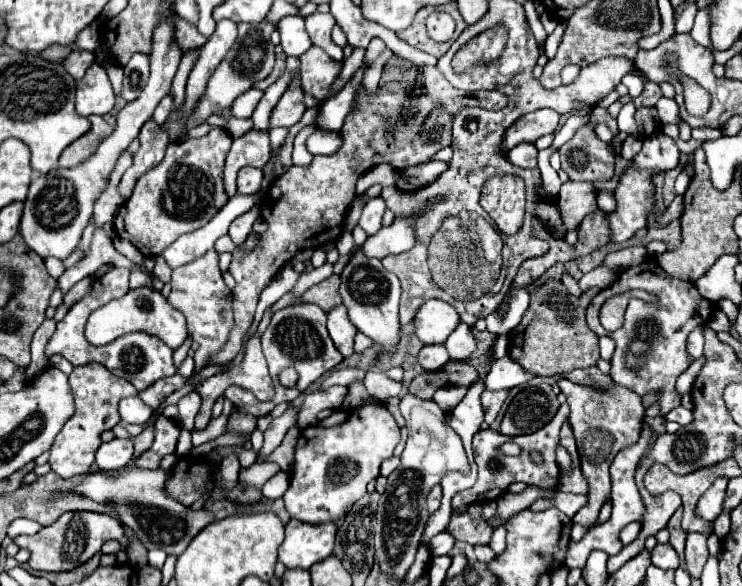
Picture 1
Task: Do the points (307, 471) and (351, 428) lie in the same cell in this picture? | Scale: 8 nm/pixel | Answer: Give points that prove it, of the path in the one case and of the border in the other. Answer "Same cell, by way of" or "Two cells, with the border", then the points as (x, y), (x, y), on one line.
Same cell, by way of (332, 454)

